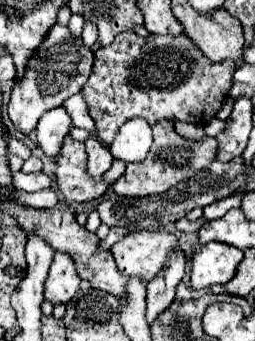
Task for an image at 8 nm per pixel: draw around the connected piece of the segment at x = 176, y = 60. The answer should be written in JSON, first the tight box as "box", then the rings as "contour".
{"box":[83,31,235,145],"contour":[[[127,31],[119,33],[109,47],[101,47],[95,53],[93,73],[83,85],[83,93],[101,141],[111,145],[119,127],[137,115],[151,125],[161,119],[205,125],[221,109],[231,89],[233,73],[235,63],[209,61],[187,35],[143,39]]]}

